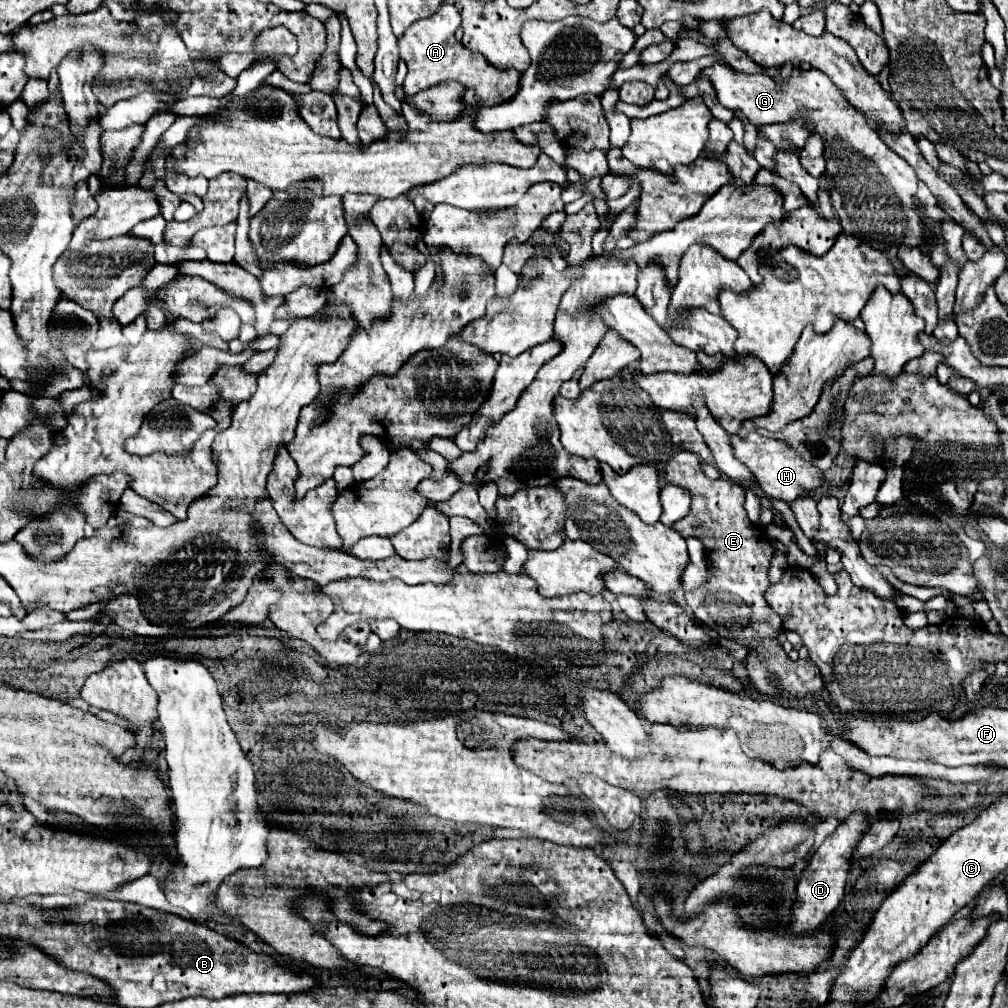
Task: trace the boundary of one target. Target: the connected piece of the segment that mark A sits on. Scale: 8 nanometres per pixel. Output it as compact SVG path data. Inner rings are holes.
M441 3L439 9L423 19L417 21L403 33L403 37L397 39L399 45L399 55L407 63L409 73L405 77L403 89L409 95L415 95L423 89L429 89L431 85L439 85L443 81L459 81L467 85L467 93L463 101L471 105L481 105L481 107L491 107L499 105L503 101L509 101L517 91L521 83L521 73L517 69L495 69L481 53L467 51L457 39L455 31L461 25L461 15L451 3Z

